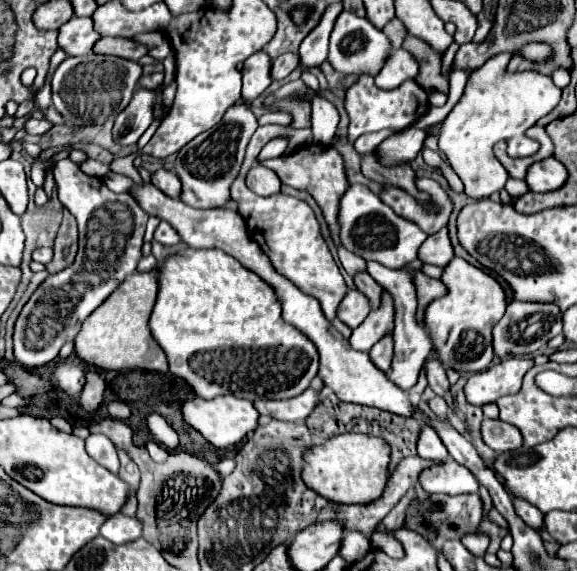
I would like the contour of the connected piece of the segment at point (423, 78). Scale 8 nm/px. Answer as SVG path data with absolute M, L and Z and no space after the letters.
M407 36L403 42L403 48L409 50L421 66L421 72L417 76L417 82L421 84L421 88L449 94L449 76L441 74L443 56L439 52L433 52L433 48L429 48L423 40L417 40L415 36Z

